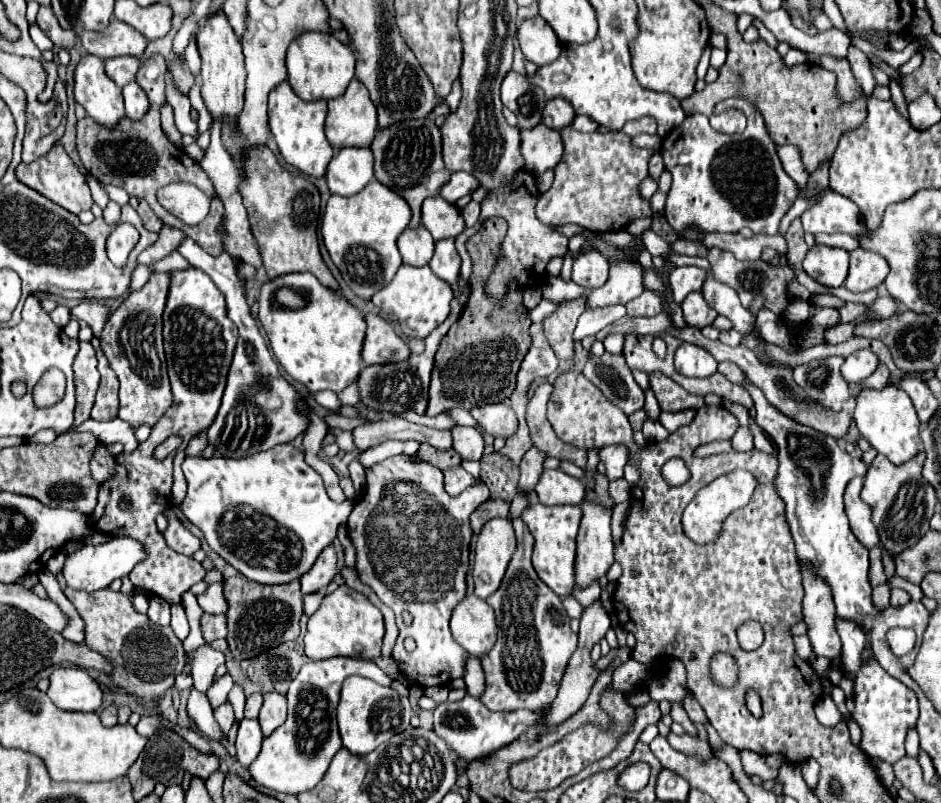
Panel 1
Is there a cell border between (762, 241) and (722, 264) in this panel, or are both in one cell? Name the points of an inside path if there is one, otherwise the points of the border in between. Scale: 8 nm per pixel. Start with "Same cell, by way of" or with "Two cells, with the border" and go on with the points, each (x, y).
Two cells, with the border (702, 243), (706, 246), (706, 249), (720, 248), (721, 250), (731, 252), (731, 254), (735, 256), (737, 260), (740, 261), (755, 261), (760, 259)

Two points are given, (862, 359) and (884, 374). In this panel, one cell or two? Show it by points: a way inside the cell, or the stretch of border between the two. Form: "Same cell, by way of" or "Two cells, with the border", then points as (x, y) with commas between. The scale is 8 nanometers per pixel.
Two cells, with the border (857, 384), (871, 376), (880, 362)

